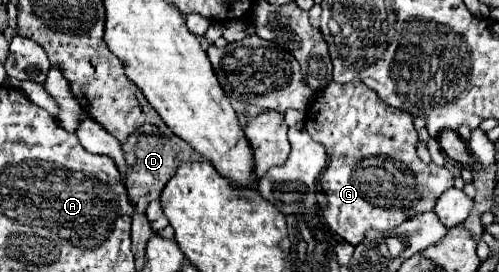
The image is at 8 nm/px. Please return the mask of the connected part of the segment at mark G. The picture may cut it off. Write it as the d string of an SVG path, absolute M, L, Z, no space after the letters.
M331 81L323 91L317 93L307 113L305 127L309 135L317 143L321 143L329 155L329 165L325 167L319 181L319 191L327 195L327 207L321 209L321 213L331 231L351 245L359 245L367 229L389 231L407 221L409 217L431 211L441 193L453 187L453 175L447 167L423 163L417 157L415 145L419 139L413 127L413 115L387 105L373 89L369 89L363 83L353 85L353 81L351 83Z

